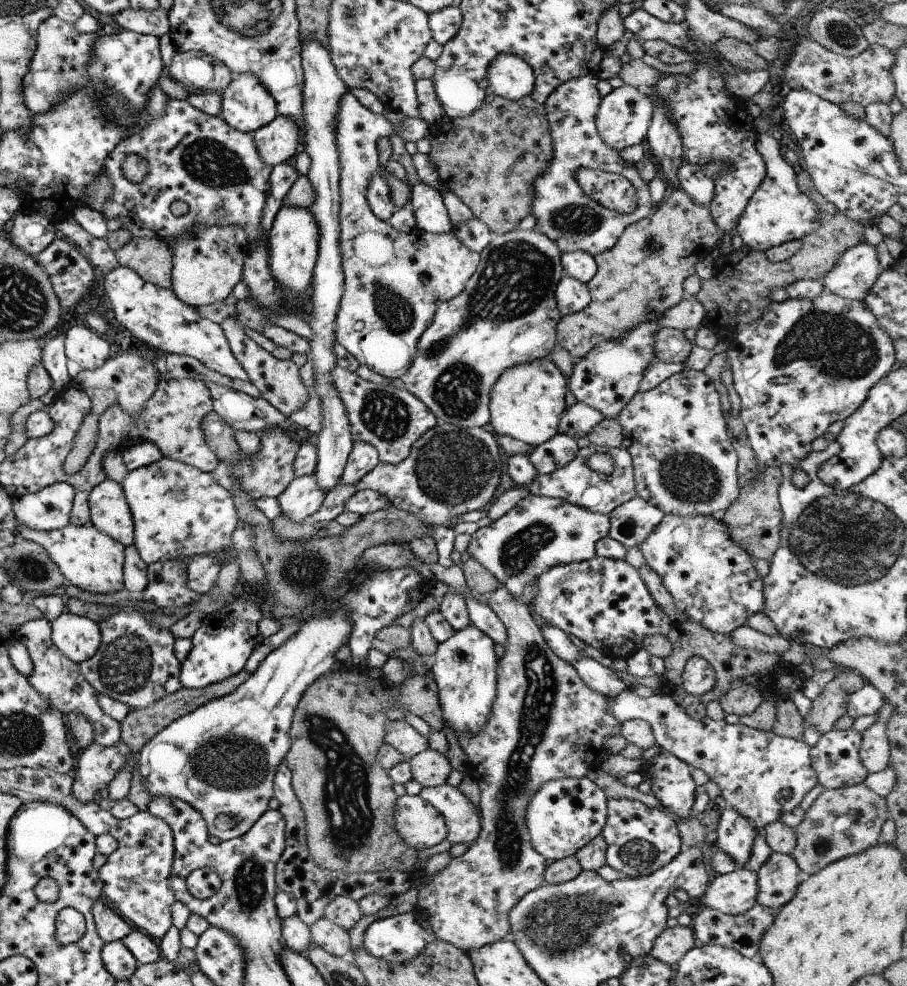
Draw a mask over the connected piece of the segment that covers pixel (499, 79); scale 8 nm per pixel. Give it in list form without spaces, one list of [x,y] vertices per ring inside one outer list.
[[[500,53],[488,66],[487,81],[488,90],[515,101],[531,94],[535,74],[532,67],[518,55]]]

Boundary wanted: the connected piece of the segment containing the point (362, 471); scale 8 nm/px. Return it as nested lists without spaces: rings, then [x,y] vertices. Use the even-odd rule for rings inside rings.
[[[358,441],[354,444],[353,449],[350,451],[342,476],[339,478],[339,484],[356,484],[379,462],[378,451],[371,444]]]

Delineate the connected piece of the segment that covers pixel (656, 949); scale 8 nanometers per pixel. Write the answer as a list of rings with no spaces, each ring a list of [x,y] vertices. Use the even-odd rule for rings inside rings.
[[[680,925],[674,928],[667,928],[654,941],[654,946],[649,952],[654,958],[664,961],[671,966],[677,962],[691,949],[698,945],[695,938],[695,930]]]

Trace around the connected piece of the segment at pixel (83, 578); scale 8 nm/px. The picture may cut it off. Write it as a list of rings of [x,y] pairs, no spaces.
[[[92,522],[83,525],[70,523],[61,529],[35,531],[26,524],[17,524],[18,535],[34,541],[46,549],[50,558],[58,565],[65,576],[66,583],[72,583],[83,591],[98,594],[112,594],[125,588],[123,585],[123,566],[125,563],[125,546],[111,536],[101,533]]]

